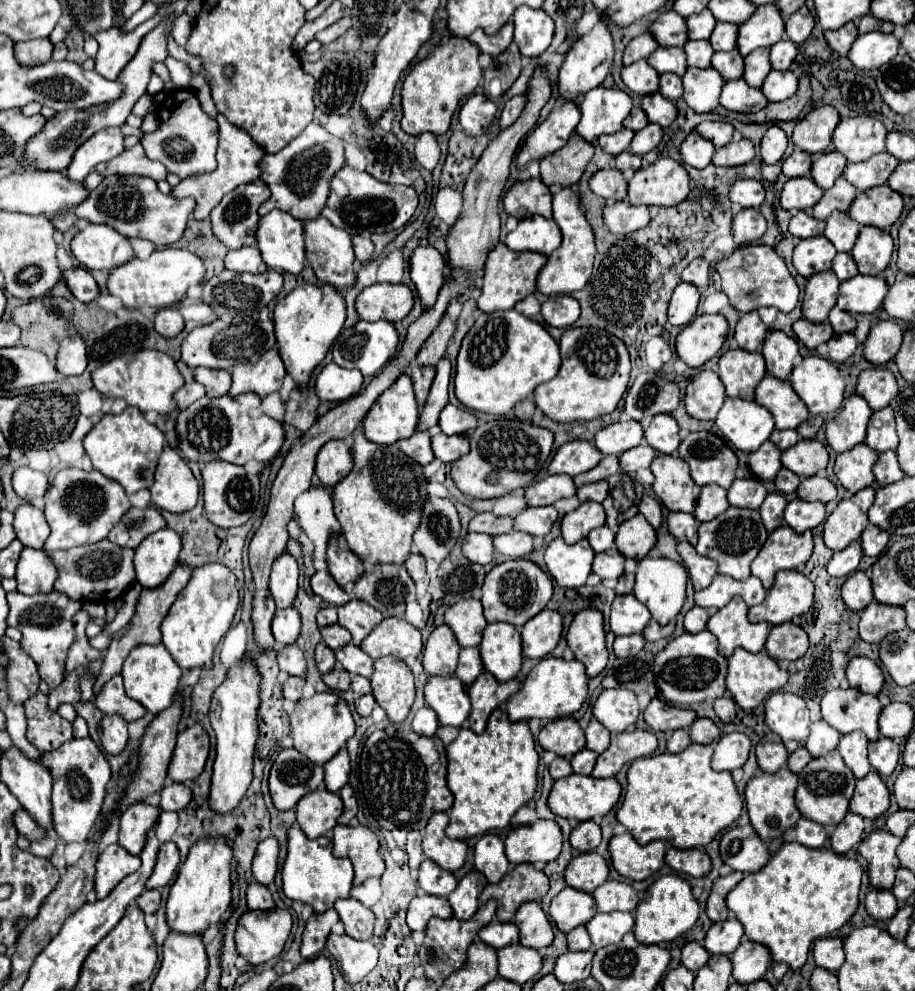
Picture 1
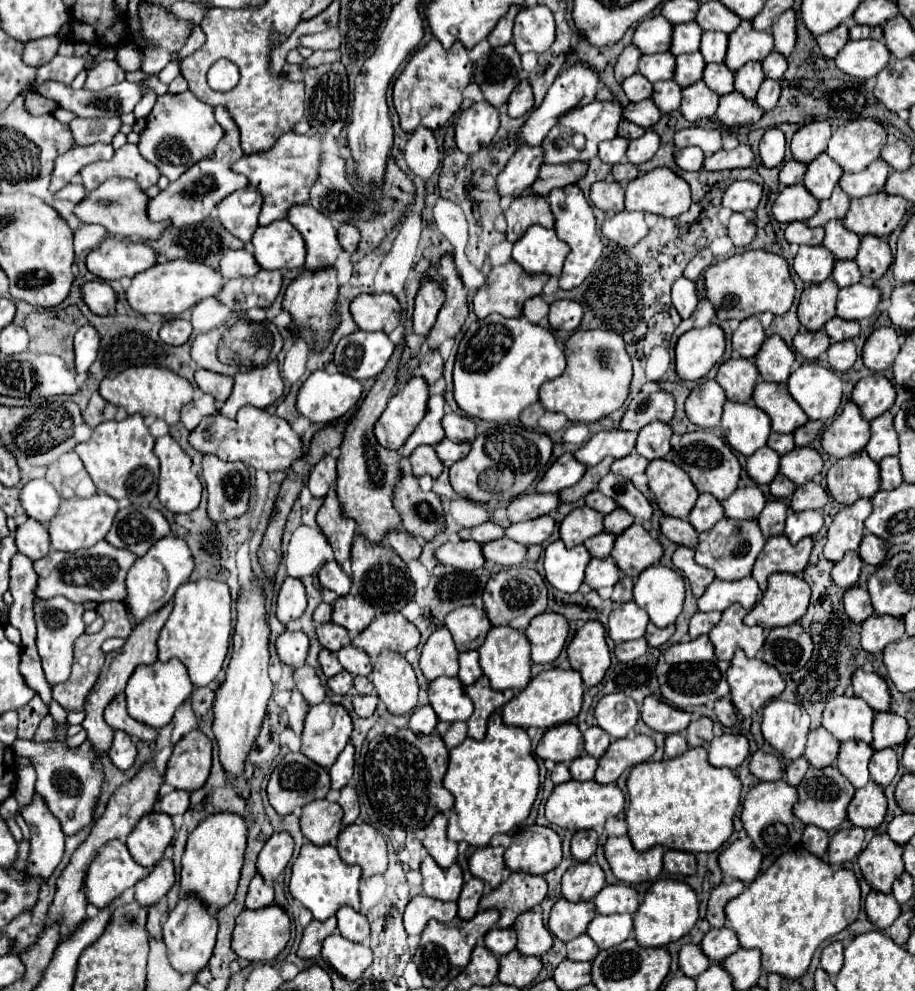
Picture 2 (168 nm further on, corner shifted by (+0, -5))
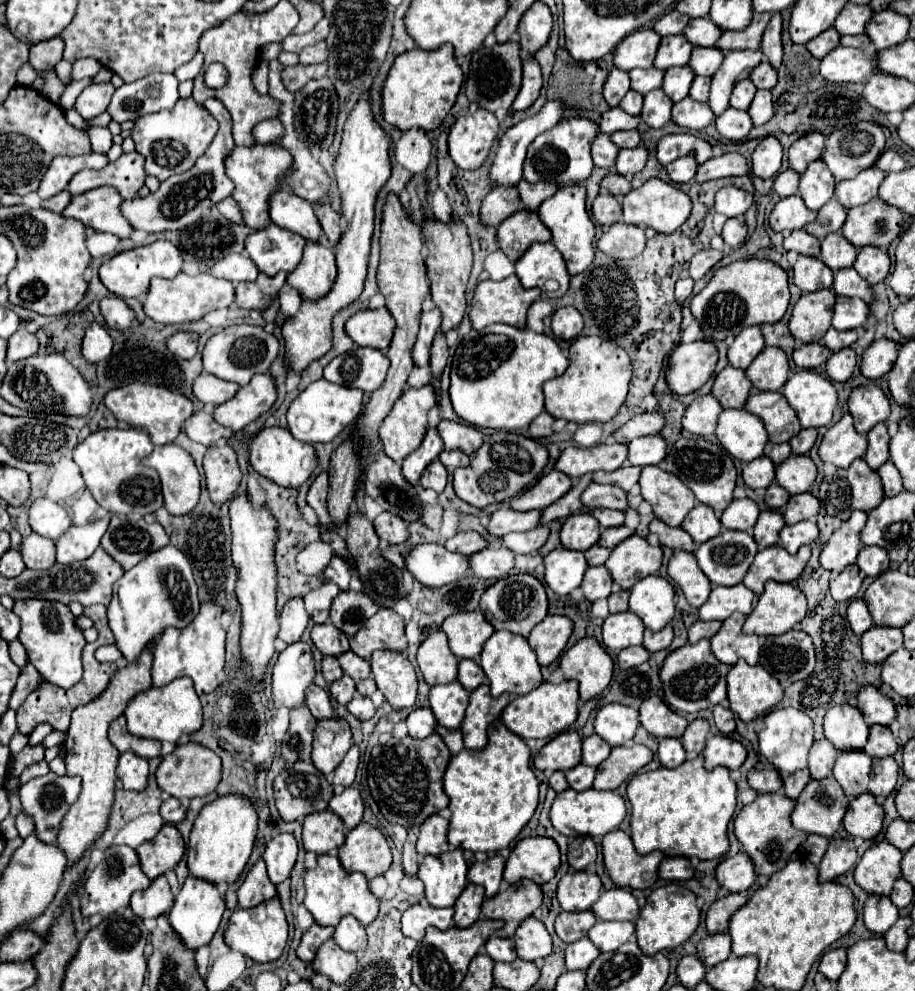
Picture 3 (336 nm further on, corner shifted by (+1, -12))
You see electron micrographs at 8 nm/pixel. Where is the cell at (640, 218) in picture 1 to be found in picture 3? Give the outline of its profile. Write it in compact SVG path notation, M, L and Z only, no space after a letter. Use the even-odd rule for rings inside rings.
M617 222L609 226L597 240L597 248L615 260L635 258L645 248L645 232L639 226Z

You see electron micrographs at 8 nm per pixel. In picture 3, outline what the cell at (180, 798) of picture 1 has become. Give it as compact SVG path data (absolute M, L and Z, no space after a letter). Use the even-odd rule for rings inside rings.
M167 798L161 804L161 818L167 824L179 824L185 818L185 814L187 814L187 808L177 798Z

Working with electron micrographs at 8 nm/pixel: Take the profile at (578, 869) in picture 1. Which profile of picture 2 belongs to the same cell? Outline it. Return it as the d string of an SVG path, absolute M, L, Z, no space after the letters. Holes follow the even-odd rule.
M576 863L562 877L562 897L568 901L592 901L604 887L604 871L598 863Z

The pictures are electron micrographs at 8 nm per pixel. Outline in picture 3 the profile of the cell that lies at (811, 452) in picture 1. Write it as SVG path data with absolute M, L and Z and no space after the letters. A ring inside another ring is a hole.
M791 454L785 462L777 466L777 482L789 492L789 494L803 494L811 488L811 484L817 478L817 466L813 460L803 454Z

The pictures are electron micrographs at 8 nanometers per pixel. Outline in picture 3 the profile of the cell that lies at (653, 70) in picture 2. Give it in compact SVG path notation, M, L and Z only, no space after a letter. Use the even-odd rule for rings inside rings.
M635 68L629 72L631 76L631 88L641 92L641 94L647 94L655 88L661 88L663 84L663 72L659 68Z

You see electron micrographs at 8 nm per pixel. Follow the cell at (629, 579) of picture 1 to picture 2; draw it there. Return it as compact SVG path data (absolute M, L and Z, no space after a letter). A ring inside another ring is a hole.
M622 577L616 585L614 585L614 591L612 591L612 601L616 603L628 603L632 601L632 587L634 587L634 581L630 577Z

